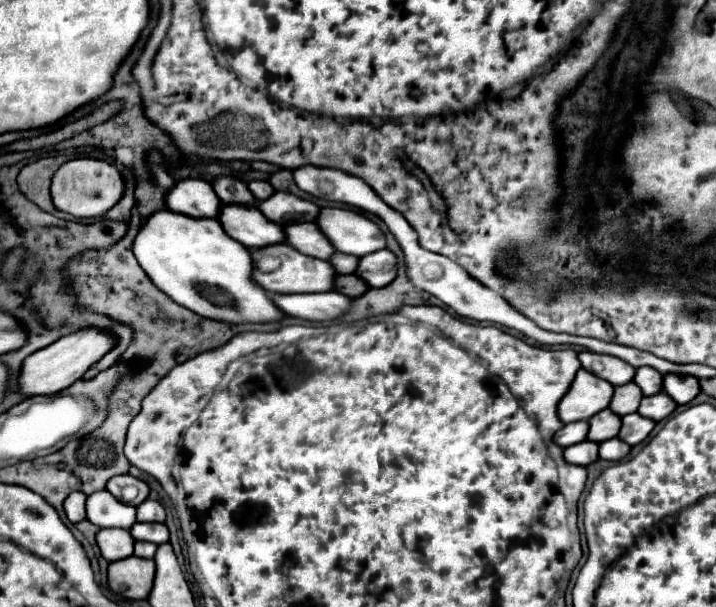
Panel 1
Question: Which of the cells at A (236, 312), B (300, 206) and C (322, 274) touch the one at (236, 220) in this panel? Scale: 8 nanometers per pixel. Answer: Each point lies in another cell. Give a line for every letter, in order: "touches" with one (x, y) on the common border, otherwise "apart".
A: touches (231, 236)
B: touches (266, 216)
C: touches (266, 245)

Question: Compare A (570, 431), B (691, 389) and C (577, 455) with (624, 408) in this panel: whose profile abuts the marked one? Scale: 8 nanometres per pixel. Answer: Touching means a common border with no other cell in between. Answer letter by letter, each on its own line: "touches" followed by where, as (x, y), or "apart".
A: apart
B: apart
C: apart

